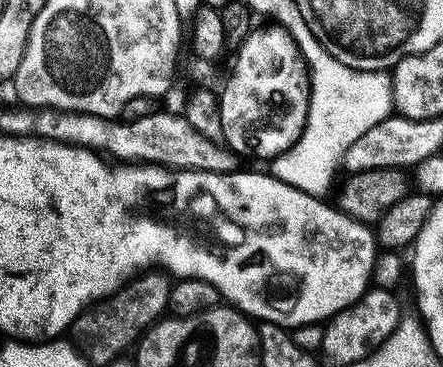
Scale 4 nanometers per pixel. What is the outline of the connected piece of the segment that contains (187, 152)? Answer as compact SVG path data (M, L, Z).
M51 109L51 134L47 137L50 142L63 142L66 146L83 146L86 150L112 154L115 160L122 160L127 164L154 164L157 167L176 170L208 170L214 174L229 174L236 169L236 155L224 145L211 142L201 136L190 124L186 117L170 112L154 112L144 119L133 123L123 123L120 120L98 118L92 114L77 114L74 112L60 112Z

